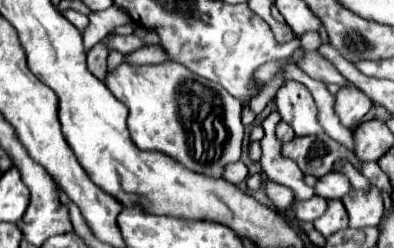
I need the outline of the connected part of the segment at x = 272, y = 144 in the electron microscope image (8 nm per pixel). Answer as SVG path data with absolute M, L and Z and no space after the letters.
M275 108L261 122L261 126L265 130L265 136L261 138L261 150L263 150L261 168L263 168L263 172L267 174L269 180L273 180L277 184L283 184L283 186L287 186L287 188L293 190L293 196L295 196L293 202L291 202L291 206L293 206L299 200L311 198L315 192L313 192L313 188L309 188L303 182L303 172L299 170L299 166L281 156L281 142L275 136L275 124L279 120L281 120L281 116L277 114L277 108Z

